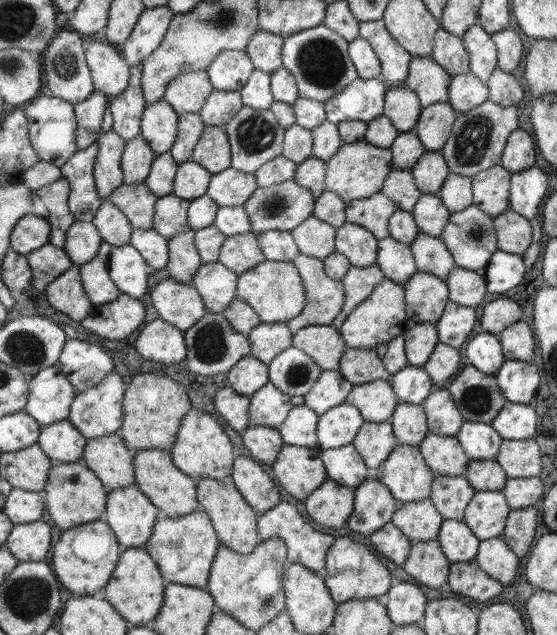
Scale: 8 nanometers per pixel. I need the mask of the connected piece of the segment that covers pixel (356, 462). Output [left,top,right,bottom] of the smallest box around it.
[321,443,367,488]

